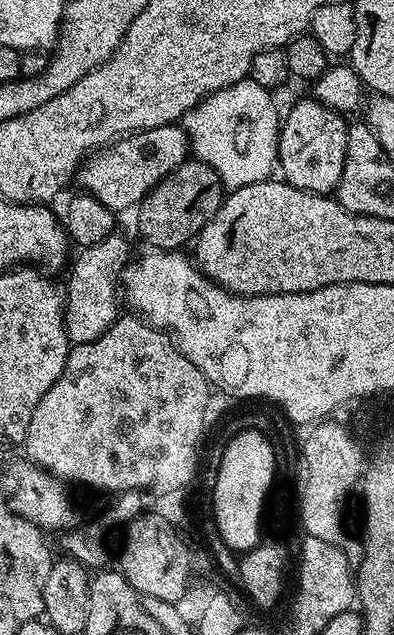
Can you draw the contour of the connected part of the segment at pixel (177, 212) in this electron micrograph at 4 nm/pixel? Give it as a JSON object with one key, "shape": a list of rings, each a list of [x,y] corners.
{"shape":[[[188,158],[183,161],[181,166],[177,166],[177,170],[173,170],[164,180],[153,189],[148,196],[144,198],[137,206],[137,213],[139,212],[139,232],[144,236],[145,239],[151,243],[150,247],[155,250],[179,250],[184,246],[182,244],[190,245],[194,241],[195,237],[199,235],[199,229],[203,228],[206,224],[211,221],[212,218],[217,214],[217,210],[223,204],[223,197],[225,195],[225,189],[221,178],[217,174],[217,170],[213,170],[213,166],[209,166],[205,162],[196,160],[194,158]]]}

